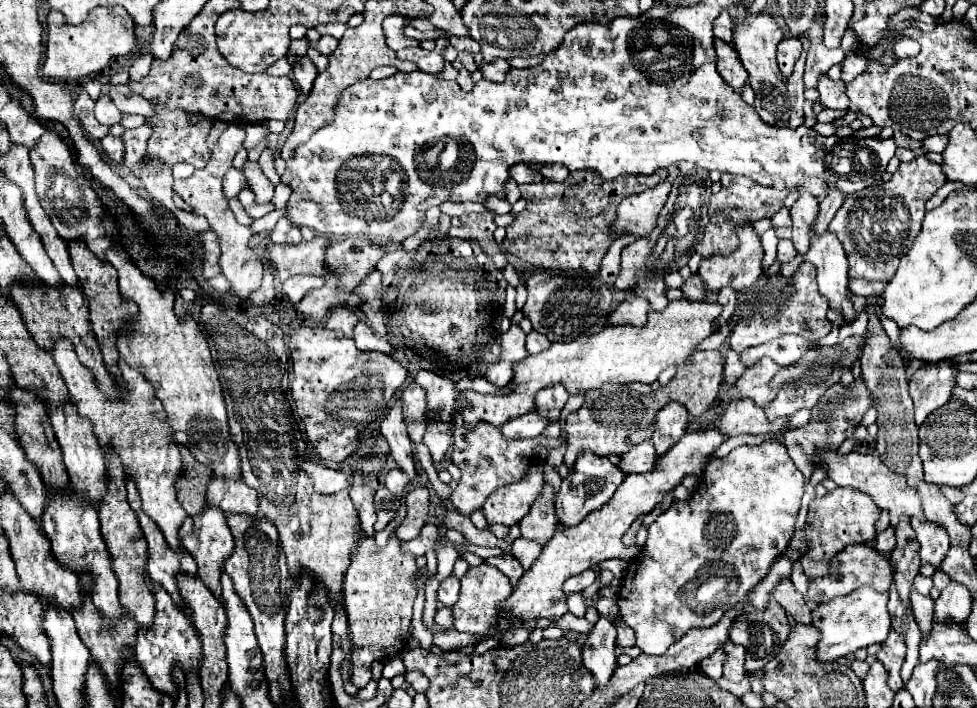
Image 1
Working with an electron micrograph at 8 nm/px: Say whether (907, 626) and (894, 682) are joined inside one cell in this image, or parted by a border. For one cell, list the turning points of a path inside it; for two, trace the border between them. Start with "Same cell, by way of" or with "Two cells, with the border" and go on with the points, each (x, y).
Two cells, with the border (891, 630), (893, 630), (893, 632), (901, 633), (901, 636), (905, 637), (907, 651), (904, 664), (901, 668), (901, 678), (904, 685)

